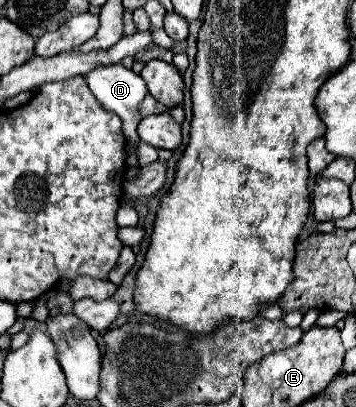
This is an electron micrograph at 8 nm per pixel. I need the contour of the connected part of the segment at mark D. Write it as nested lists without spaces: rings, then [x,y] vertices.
[[[115,63],[115,65],[101,65],[101,67],[95,67],[93,71],[89,71],[85,75],[85,81],[89,85],[89,89],[93,91],[93,95],[99,99],[99,103],[103,103],[105,109],[109,111],[115,111],[121,121],[123,121],[123,135],[125,135],[125,149],[127,149],[127,167],[133,169],[133,167],[139,167],[139,161],[137,161],[137,143],[139,143],[139,135],[137,135],[137,125],[141,121],[139,113],[137,113],[137,107],[139,103],[143,101],[143,97],[147,95],[147,87],[145,87],[145,81],[141,75],[137,75],[135,71],[123,67],[121,63]]]

